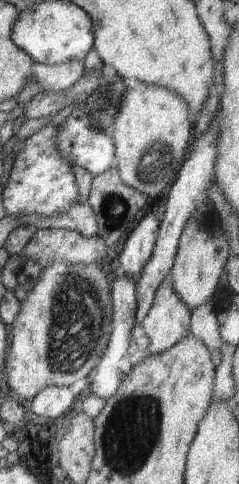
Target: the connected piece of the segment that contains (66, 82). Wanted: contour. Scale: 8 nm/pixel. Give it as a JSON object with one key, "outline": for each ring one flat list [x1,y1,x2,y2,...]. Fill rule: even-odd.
{"outline":[[69,60,65,63,45,65,34,62,32,72,42,89,60,92,69,89,84,72,83,60]]}

